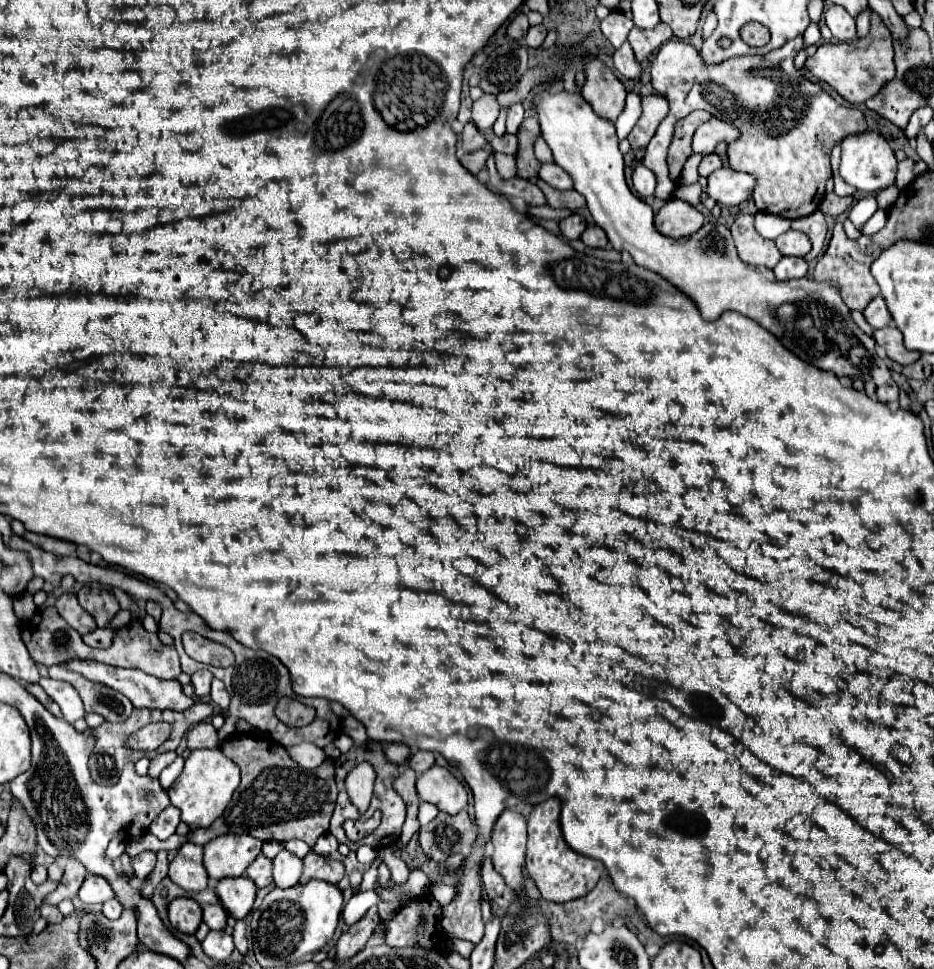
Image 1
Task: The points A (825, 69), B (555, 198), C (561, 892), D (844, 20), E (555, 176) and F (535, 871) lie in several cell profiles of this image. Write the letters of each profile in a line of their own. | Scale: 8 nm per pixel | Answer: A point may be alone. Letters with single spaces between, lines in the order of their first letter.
A
B
C F
D
E

